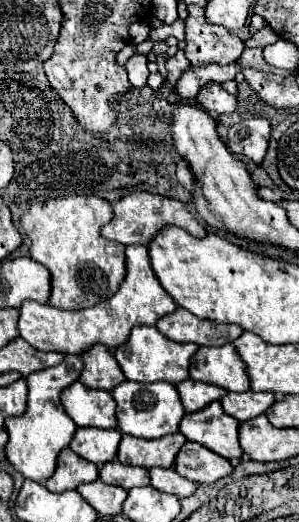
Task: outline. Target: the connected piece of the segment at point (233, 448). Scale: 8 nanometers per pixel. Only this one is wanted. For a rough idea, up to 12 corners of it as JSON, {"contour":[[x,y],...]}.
{"contour":[[218,402],[184,414],[180,432],[228,460],[242,456],[238,420]]}

